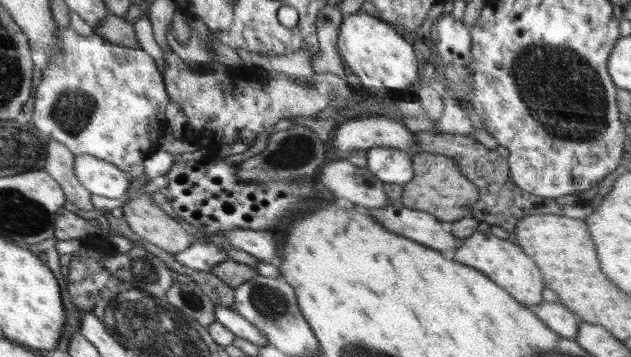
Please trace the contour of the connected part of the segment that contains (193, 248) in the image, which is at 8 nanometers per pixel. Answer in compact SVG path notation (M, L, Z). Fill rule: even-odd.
M193 242L187 250L175 253L175 262L203 271L210 271L227 259L229 259L227 252L213 243Z

